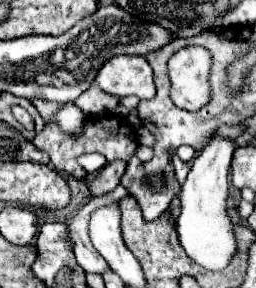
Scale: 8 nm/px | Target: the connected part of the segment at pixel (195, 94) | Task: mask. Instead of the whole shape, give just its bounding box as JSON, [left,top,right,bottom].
[168,46,212,110]

